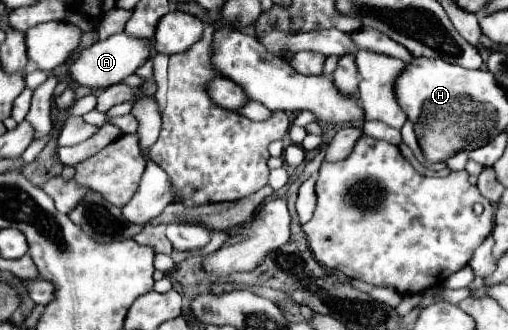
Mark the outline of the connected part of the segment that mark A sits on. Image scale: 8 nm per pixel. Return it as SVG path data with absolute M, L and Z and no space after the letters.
M121 32L121 34L115 34L115 36L107 38L107 40L95 42L91 48L81 50L79 58L71 66L71 76L73 76L75 82L79 82L83 86L89 86L93 90L107 88L107 86L113 86L113 84L121 82L123 78L131 76L149 58L151 58L149 40L141 40L141 38L135 38L135 36L129 36L129 34Z

